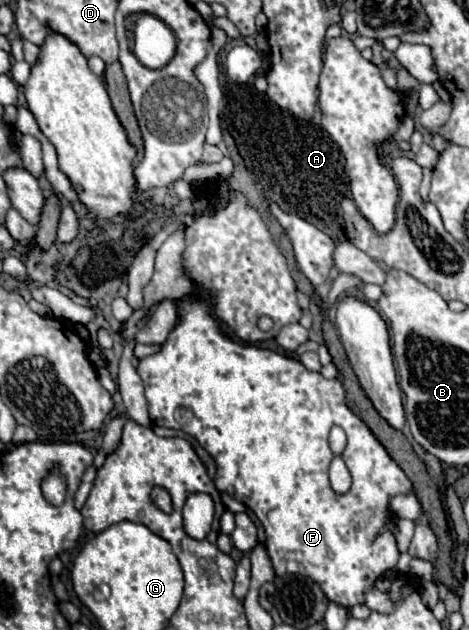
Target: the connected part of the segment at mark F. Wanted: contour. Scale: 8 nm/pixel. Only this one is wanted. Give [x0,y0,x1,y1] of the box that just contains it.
[137,296,413,608]

